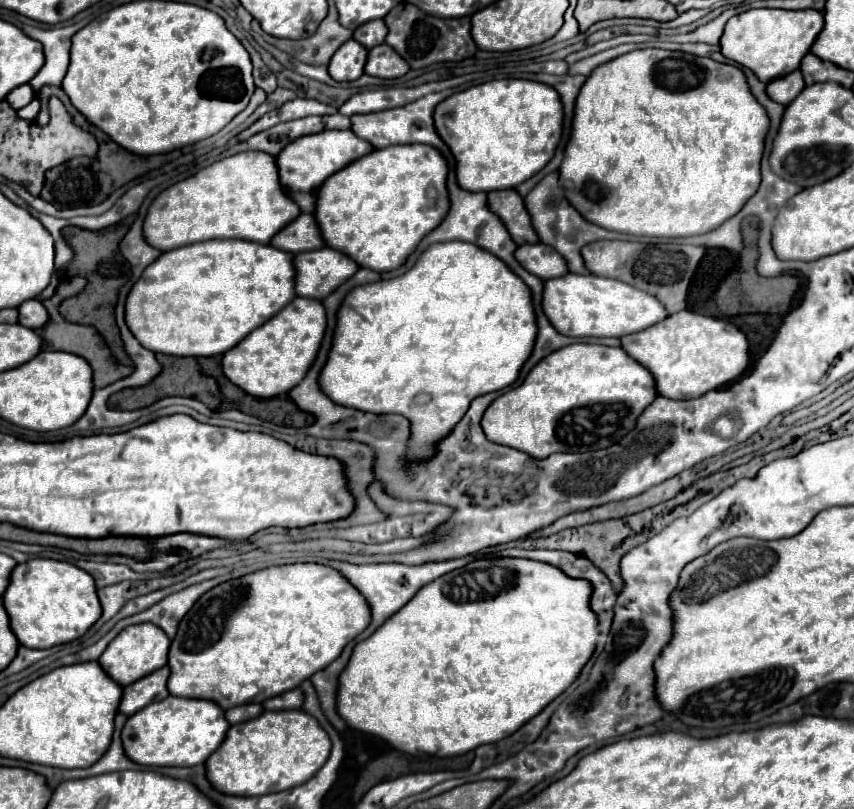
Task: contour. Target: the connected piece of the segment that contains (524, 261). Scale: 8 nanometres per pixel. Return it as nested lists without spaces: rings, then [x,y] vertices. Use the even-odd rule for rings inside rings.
[[[545,243],[521,245],[515,251],[515,257],[529,273],[533,273],[545,281],[551,277],[563,277],[569,273],[567,261]]]

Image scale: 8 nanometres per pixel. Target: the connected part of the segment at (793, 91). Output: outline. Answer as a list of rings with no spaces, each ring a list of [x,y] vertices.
[[[799,69],[785,75],[785,77],[779,77],[779,79],[771,81],[767,85],[769,97],[777,103],[783,103],[783,105],[789,105],[803,89],[805,89],[805,81],[803,81],[803,75],[799,73]]]

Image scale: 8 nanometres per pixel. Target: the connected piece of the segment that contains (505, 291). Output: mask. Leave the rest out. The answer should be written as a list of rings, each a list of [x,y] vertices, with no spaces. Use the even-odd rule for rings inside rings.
[[[463,241],[435,243],[417,259],[417,263],[405,275],[395,277],[395,279],[387,279],[387,281],[377,281],[377,283],[355,287],[345,297],[345,301],[341,303],[341,307],[337,311],[337,319],[339,321],[337,321],[337,329],[335,329],[335,337],[333,337],[333,347],[329,351],[329,359],[327,359],[325,367],[321,371],[319,385],[321,385],[321,389],[325,389],[323,393],[327,393],[335,403],[355,407],[359,411],[399,413],[399,415],[407,417],[409,423],[411,423],[409,445],[407,445],[407,451],[405,451],[405,461],[407,463],[431,459],[435,455],[435,449],[437,449],[439,441],[447,433],[451,433],[451,429],[461,421],[463,413],[467,413],[467,409],[469,409],[469,405],[475,397],[513,385],[519,377],[519,371],[521,371],[523,363],[529,359],[529,355],[533,351],[533,345],[535,345],[535,339],[537,339],[537,319],[535,319],[535,309],[533,309],[531,295],[527,293],[527,285],[523,285],[523,281],[519,281],[519,277],[515,277],[511,273],[511,269],[507,269],[507,265],[503,265],[499,261],[499,257],[491,257],[491,253],[487,253],[485,249],[479,249],[477,245],[467,245]]]

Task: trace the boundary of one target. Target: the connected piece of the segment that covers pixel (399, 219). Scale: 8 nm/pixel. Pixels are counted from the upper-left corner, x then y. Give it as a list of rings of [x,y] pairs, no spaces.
[[[391,145],[353,161],[319,189],[315,219],[327,247],[355,257],[359,267],[393,271],[447,217],[447,159],[431,145]]]

